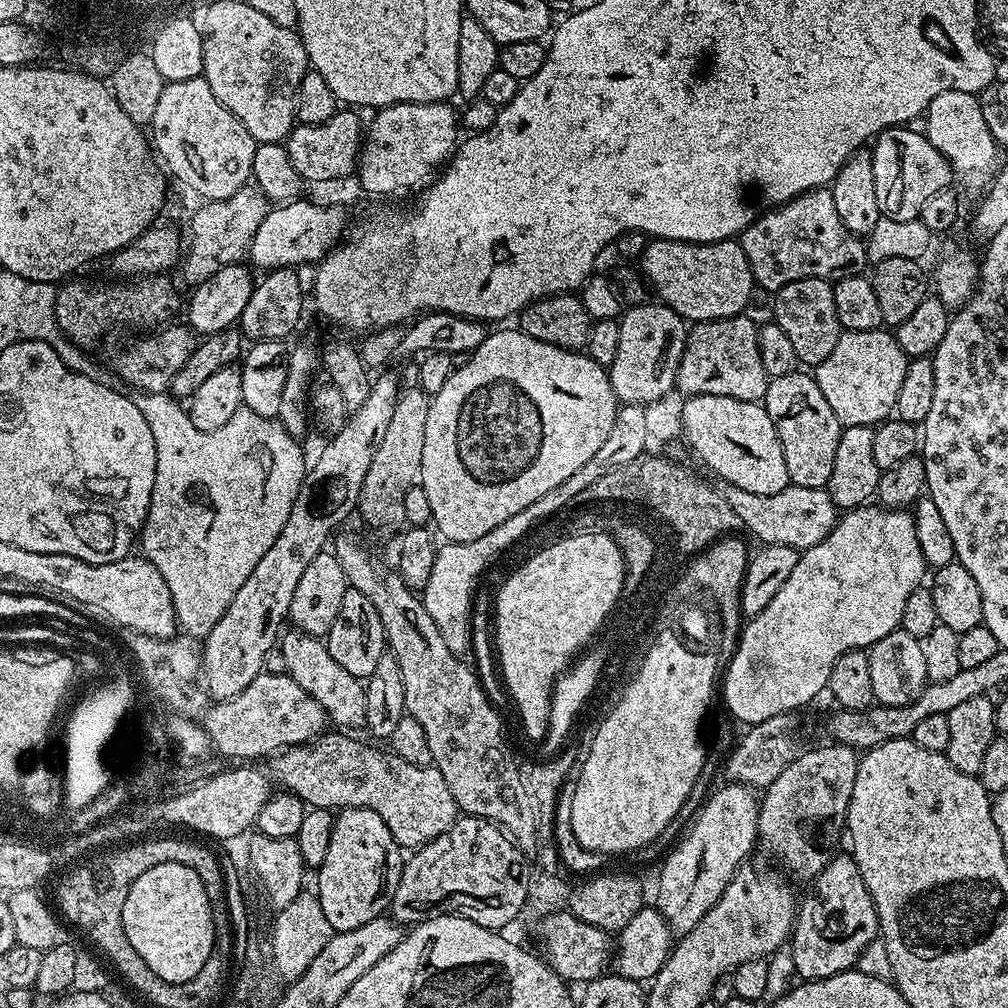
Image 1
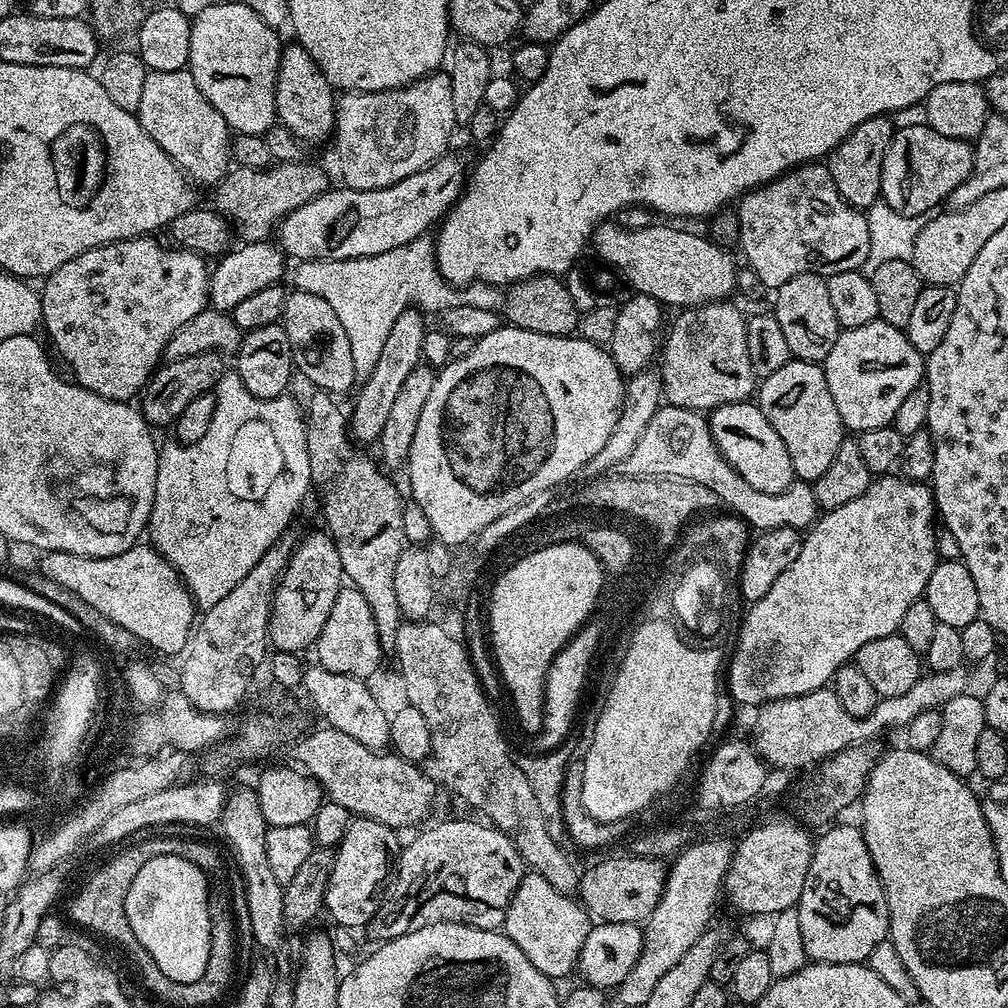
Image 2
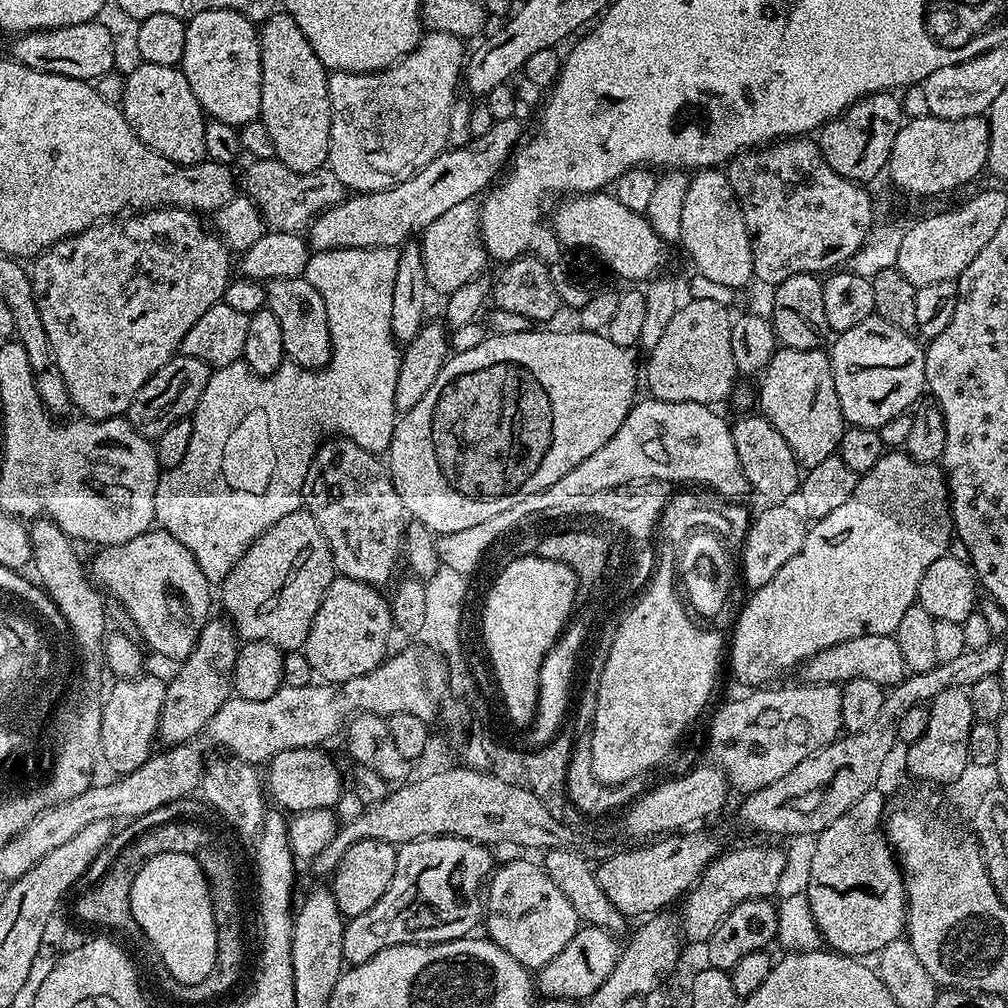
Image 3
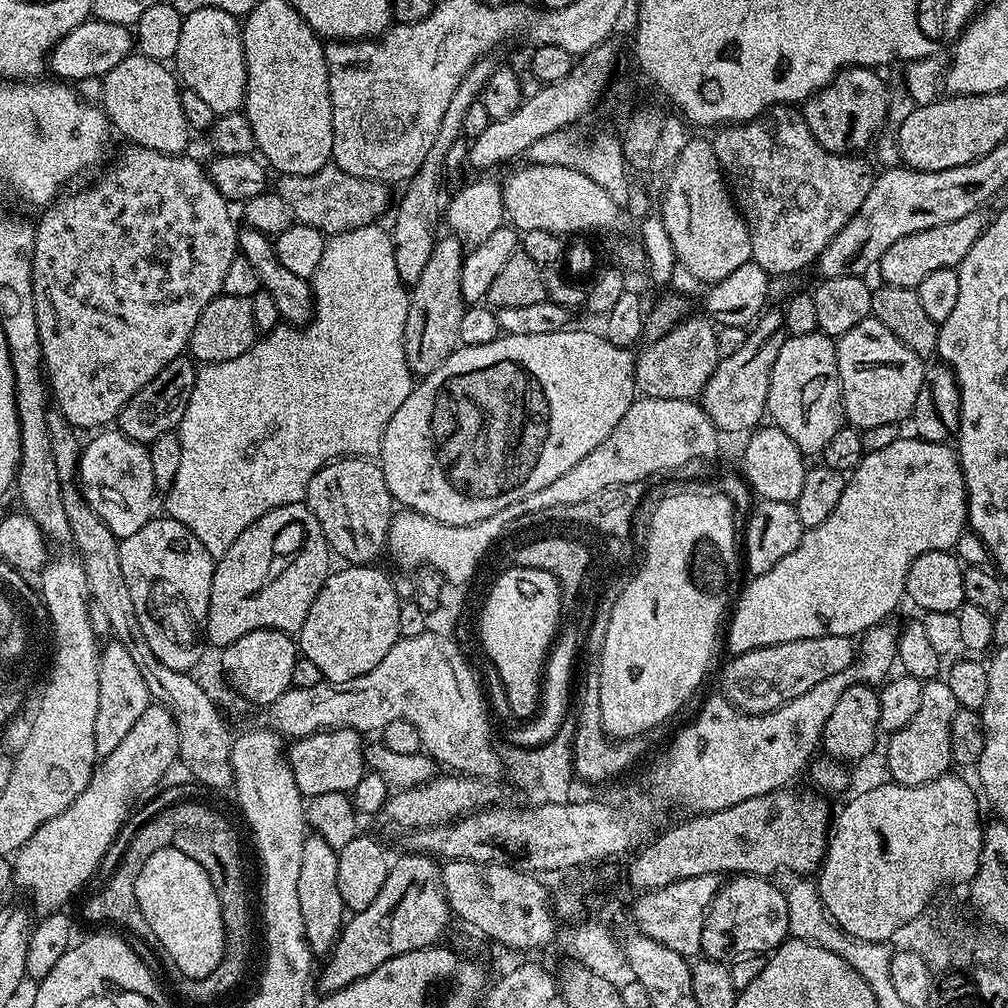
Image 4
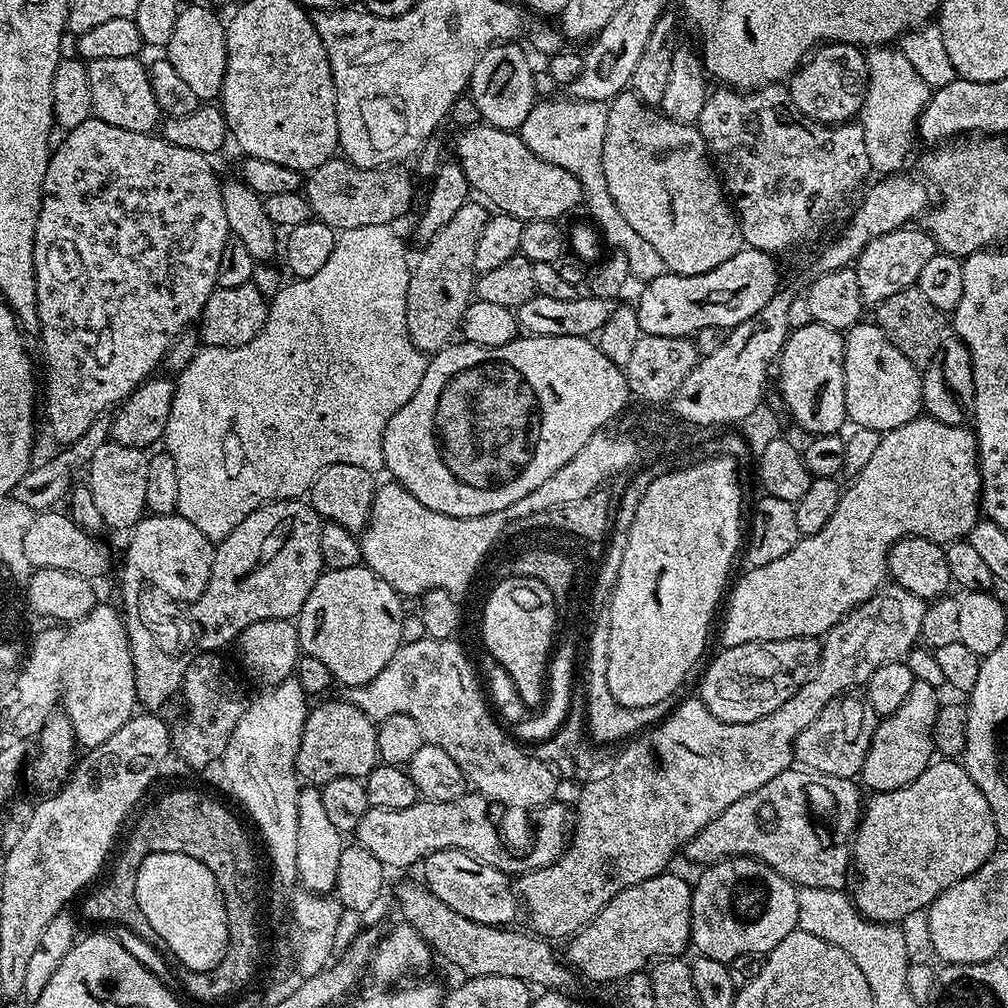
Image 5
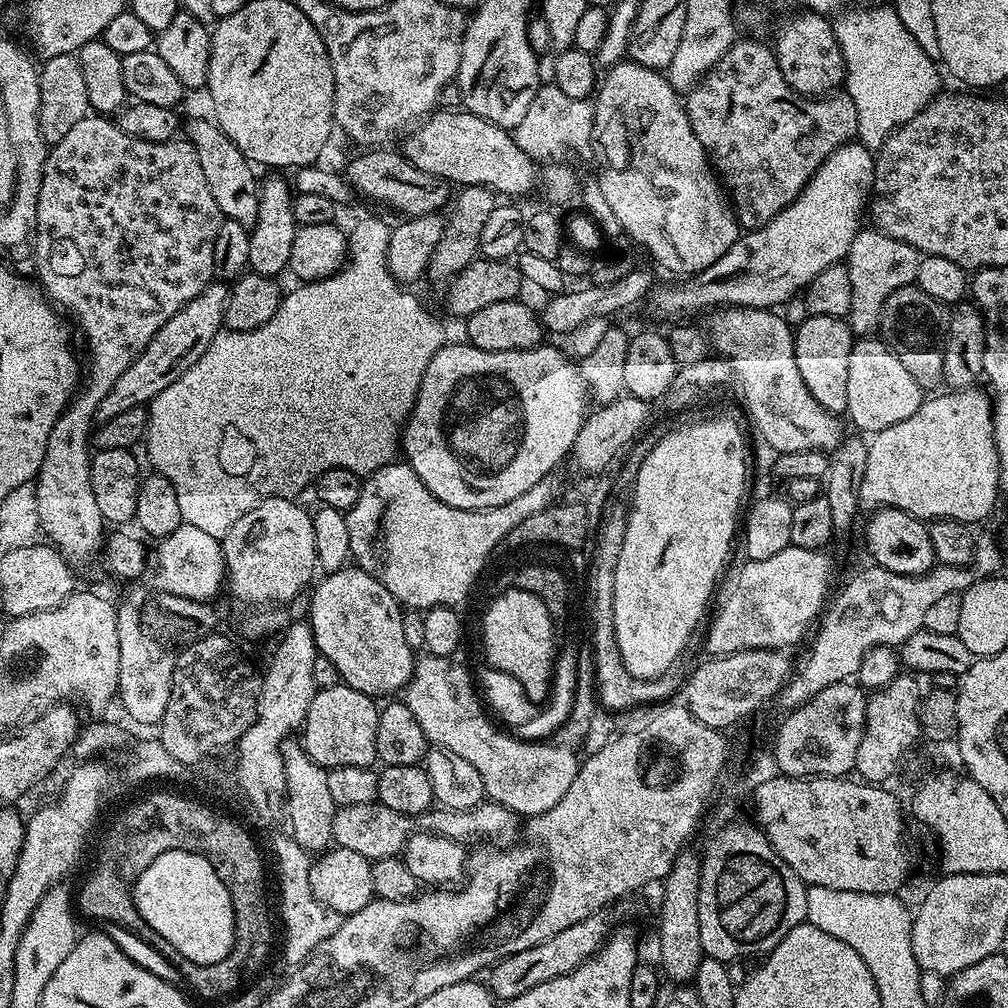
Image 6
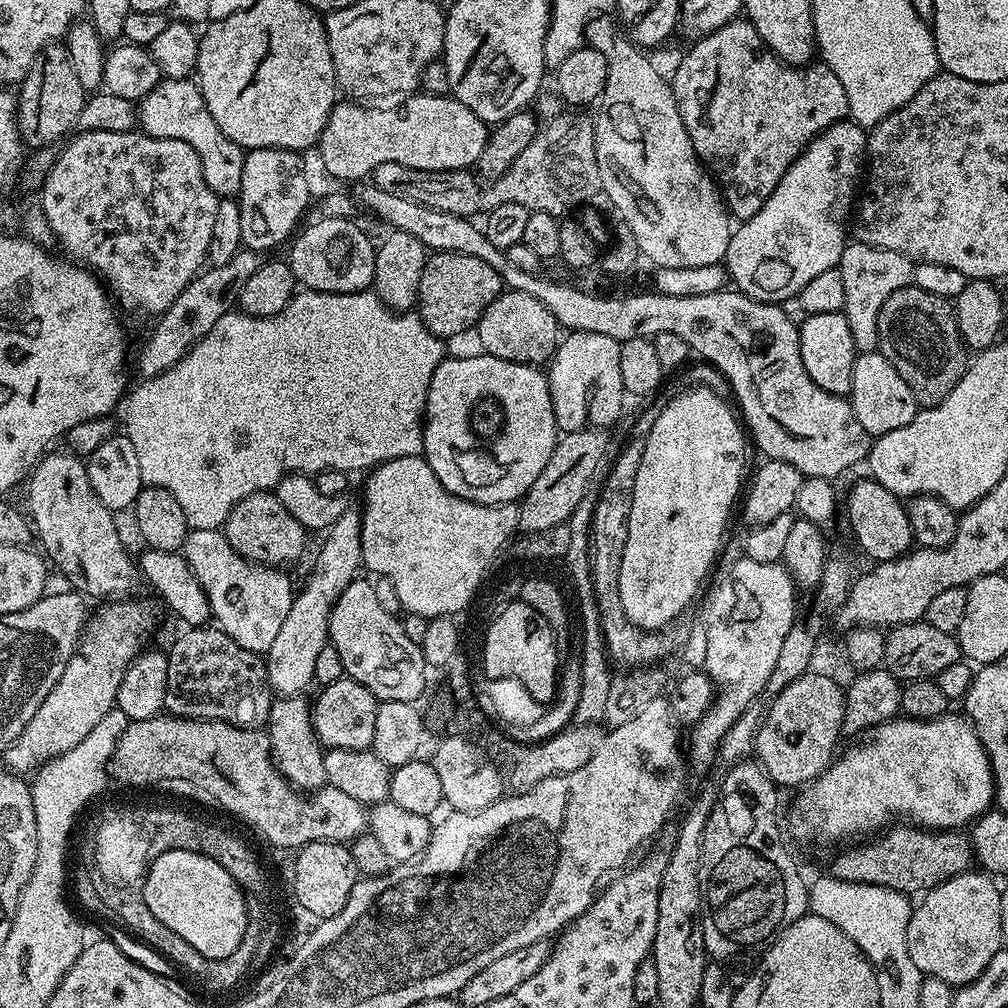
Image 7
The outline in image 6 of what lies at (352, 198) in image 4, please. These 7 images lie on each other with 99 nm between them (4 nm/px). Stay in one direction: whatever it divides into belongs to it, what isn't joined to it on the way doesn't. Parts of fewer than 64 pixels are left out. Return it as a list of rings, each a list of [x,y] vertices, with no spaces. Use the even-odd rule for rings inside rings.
[[[380,146],[375,150],[364,150],[361,156],[356,156],[348,164],[346,179],[357,193],[360,192],[368,200],[376,204],[385,204],[396,212],[405,212],[405,217],[431,216],[441,211],[440,207],[450,200],[449,185],[438,179],[434,174],[426,174],[418,170],[399,151],[388,152],[387,147]]]

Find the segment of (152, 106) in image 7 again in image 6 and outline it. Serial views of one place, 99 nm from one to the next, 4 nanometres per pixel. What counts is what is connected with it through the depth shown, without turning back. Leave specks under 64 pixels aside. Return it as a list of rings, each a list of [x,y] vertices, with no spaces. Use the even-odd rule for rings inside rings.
[[[208,120],[187,121],[186,139],[194,146],[198,154],[198,162],[202,162],[202,174],[206,174],[206,182],[210,182],[210,194],[214,194],[214,202],[218,202],[218,210],[225,220],[238,222],[246,229],[251,229],[258,218],[258,202],[260,201],[260,184],[256,180],[257,169],[251,160],[247,160],[226,138],[226,134],[215,122]]]

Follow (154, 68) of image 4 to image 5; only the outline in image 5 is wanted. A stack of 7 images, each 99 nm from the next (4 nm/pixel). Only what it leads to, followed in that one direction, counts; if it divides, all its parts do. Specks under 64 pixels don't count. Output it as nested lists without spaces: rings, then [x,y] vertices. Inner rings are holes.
[[[135,56],[87,61],[93,117],[122,130],[143,133],[151,133],[155,129],[152,127],[161,123],[160,106],[150,86],[148,68],[142,61]]]

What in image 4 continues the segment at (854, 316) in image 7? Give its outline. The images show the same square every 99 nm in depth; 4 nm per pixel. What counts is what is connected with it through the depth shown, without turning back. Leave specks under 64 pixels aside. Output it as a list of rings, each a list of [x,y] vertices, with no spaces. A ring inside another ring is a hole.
[[[983,211],[966,214],[966,218],[958,218],[958,222],[950,222],[946,226],[934,226],[934,230],[922,230],[918,234],[906,234],[906,238],[898,238],[886,254],[882,254],[878,265],[881,281],[890,286],[916,288],[926,278],[926,274],[934,274],[939,268],[960,267],[962,258],[970,254],[970,246],[978,242],[978,238],[988,227],[990,220]]]

